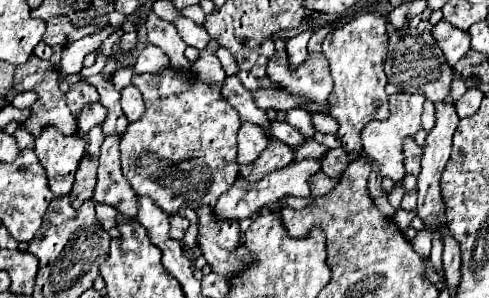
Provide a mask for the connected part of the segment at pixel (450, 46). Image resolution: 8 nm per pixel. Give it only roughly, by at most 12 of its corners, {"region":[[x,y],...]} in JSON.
{"region":[[448,21],[432,27],[446,63],[454,63],[470,51],[468,31]]}

